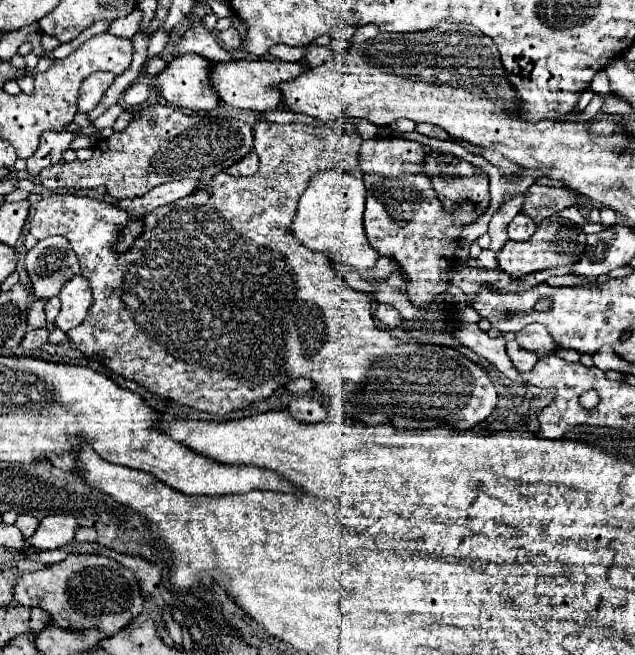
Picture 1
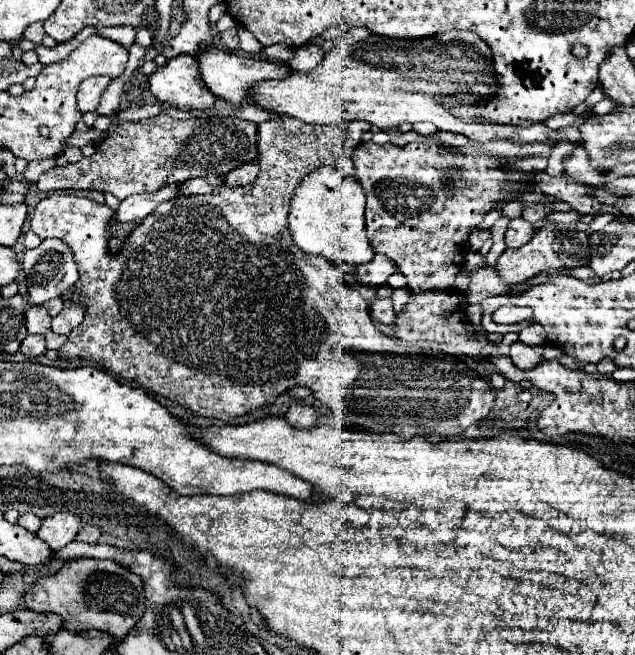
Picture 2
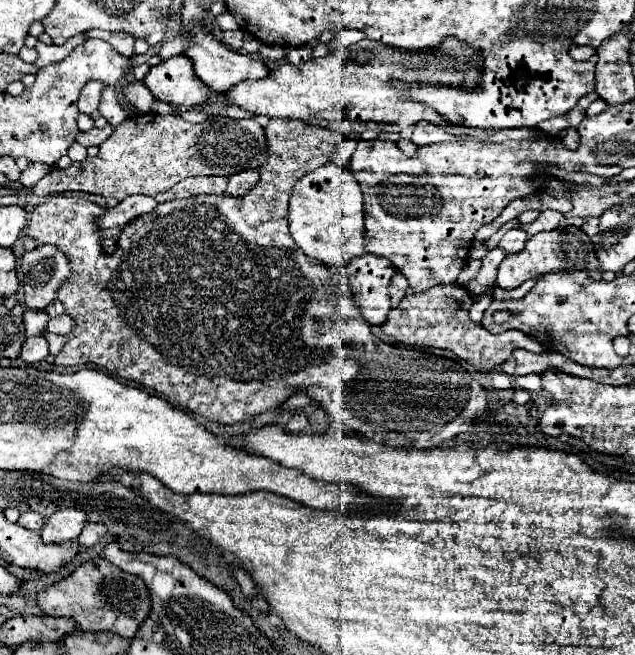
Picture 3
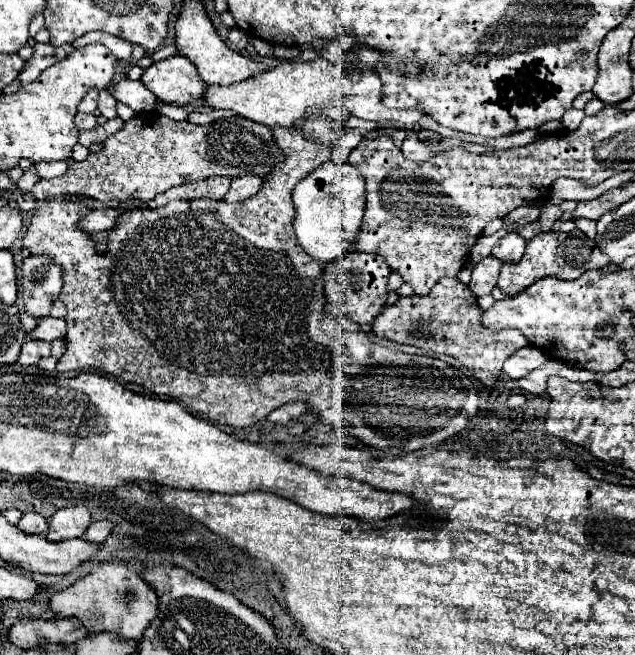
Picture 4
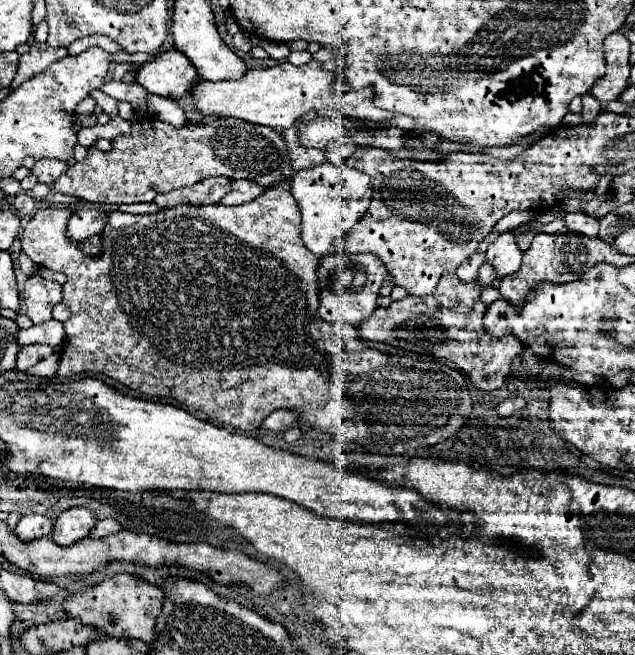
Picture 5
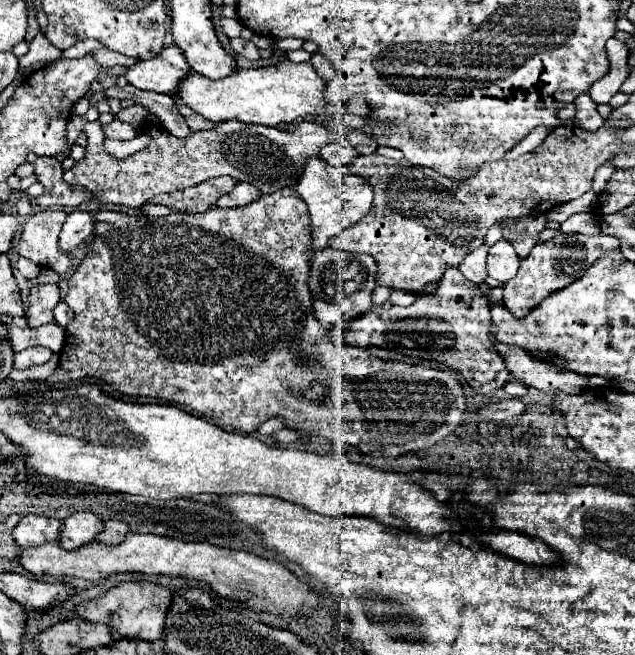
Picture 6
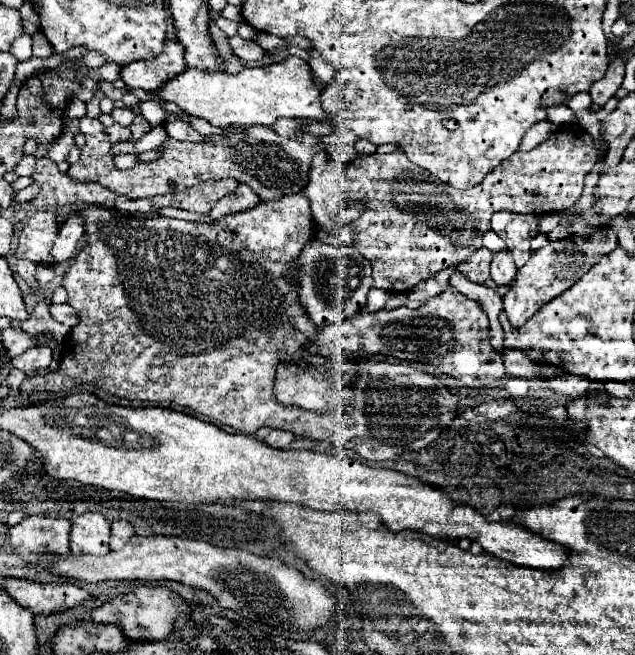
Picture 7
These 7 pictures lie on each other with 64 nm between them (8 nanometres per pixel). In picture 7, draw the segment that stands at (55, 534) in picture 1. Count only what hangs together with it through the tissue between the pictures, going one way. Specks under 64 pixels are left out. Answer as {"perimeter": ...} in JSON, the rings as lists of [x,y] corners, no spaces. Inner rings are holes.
{"perimeter":[[[80,514],[72,520],[70,552],[72,554],[108,554],[110,522],[102,514]]]}

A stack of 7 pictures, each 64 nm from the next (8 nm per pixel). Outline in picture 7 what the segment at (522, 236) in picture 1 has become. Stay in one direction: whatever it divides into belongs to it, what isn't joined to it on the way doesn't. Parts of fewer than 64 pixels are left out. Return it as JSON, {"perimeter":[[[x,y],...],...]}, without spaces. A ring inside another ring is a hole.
{"perimeter":[[[498,252],[492,258],[492,280],[496,282],[496,286],[506,286],[514,276],[516,276],[516,266],[512,262],[512,254],[510,252]]]}

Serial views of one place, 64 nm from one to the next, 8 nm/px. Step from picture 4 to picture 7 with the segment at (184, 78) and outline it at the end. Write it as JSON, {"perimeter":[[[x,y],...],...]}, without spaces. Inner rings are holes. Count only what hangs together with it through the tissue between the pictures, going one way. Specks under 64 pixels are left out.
{"perimeter":[[[168,40],[164,52],[152,60],[130,62],[120,68],[120,78],[128,88],[140,88],[152,92],[160,88],[166,80],[186,70],[184,46],[178,40]]]}

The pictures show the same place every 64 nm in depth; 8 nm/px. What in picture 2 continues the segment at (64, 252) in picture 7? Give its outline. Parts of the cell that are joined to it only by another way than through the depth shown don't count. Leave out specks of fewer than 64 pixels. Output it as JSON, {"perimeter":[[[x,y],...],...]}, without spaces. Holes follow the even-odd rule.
{"perimeter":[[[160,188],[160,192],[156,194],[134,194],[128,196],[126,200],[120,202],[118,210],[114,212],[114,220],[116,222],[140,222],[144,216],[148,216],[160,202],[164,200],[172,200],[176,196],[176,188]]]}

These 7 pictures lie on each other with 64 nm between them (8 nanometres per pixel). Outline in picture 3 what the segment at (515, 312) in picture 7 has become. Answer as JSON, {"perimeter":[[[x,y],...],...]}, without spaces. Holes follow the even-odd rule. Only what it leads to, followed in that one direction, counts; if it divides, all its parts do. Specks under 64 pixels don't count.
{"perimeter":[[[568,228],[568,230],[552,230],[552,232],[540,232],[536,236],[530,236],[526,242],[526,248],[518,252],[516,256],[506,256],[498,268],[498,286],[504,290],[518,288],[522,282],[548,274],[548,272],[574,272],[574,270],[596,270],[598,258],[592,246],[590,236],[586,236],[580,228]]]}

